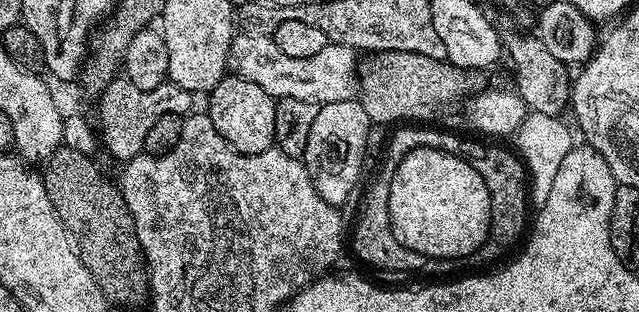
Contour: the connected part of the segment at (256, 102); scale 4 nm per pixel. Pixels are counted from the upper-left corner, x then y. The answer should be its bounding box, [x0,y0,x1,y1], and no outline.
[206,73,276,155]

